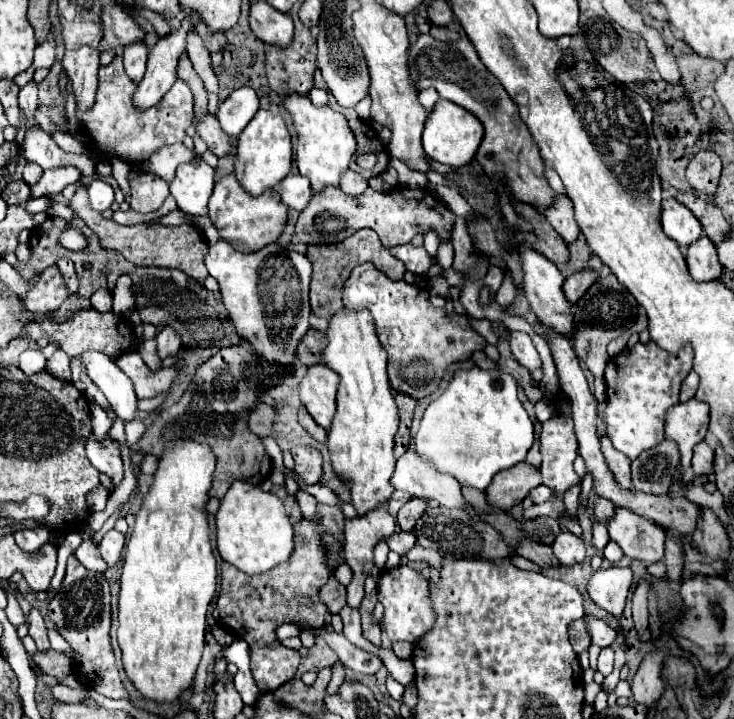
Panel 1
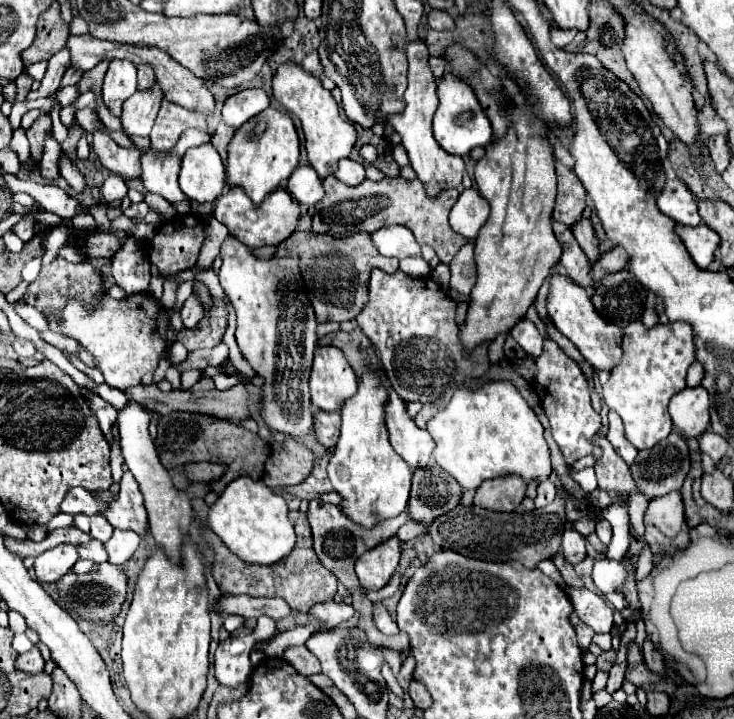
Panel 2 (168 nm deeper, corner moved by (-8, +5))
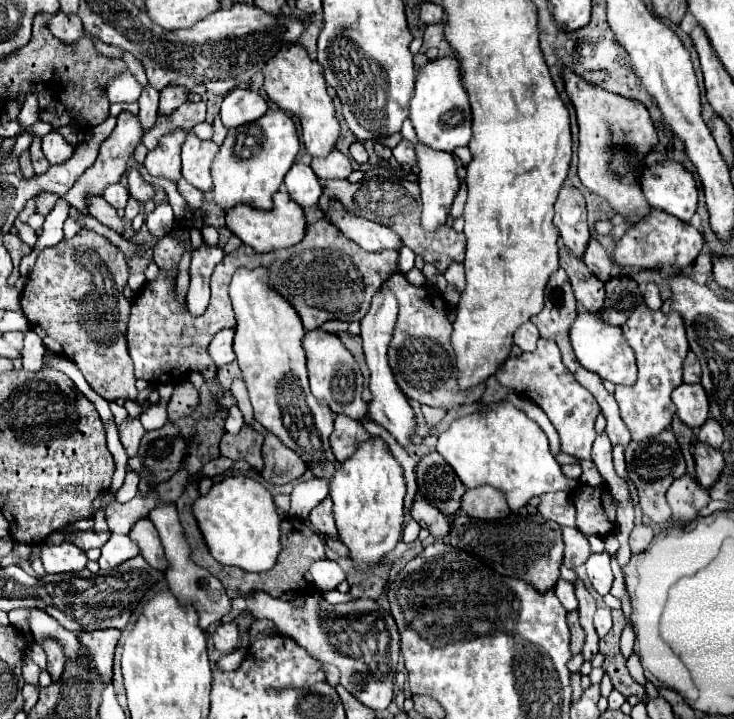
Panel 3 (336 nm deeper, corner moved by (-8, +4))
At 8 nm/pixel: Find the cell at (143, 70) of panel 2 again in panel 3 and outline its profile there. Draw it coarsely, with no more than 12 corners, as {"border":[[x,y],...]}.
{"border":[[142,90],[138,120],[144,132],[156,124],[160,92]]}

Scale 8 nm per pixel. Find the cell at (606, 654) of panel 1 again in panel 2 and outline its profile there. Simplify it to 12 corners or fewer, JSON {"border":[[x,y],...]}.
{"border":[[610,647],[598,657],[596,667],[610,671],[618,651]]}

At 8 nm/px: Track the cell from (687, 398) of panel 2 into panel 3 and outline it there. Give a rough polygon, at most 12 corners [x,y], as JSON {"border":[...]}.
{"border":[[680,384],[672,392],[678,418],[698,428],[708,418],[702,384]]}

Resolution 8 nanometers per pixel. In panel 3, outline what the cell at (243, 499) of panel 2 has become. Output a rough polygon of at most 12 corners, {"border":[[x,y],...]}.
{"border":[[238,474],[194,500],[220,564],[264,572],[280,554],[272,494]]}

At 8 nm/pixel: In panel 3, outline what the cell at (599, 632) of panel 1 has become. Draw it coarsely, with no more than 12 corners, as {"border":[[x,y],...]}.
{"border":[[600,606],[594,628],[600,638],[612,628],[610,608]]}

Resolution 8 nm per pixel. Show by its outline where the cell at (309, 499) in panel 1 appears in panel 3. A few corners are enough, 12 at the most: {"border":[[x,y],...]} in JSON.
{"border":[[326,496],[308,518],[320,534],[338,538],[332,500]]}

